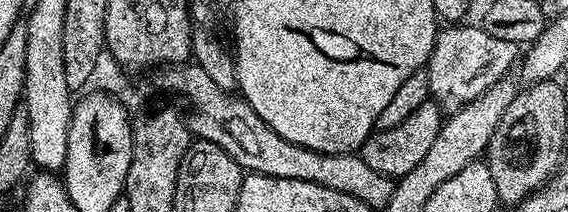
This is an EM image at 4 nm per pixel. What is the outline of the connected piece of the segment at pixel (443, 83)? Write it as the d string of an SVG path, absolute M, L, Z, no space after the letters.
M466 24L448 25L437 32L435 47L431 51L426 68L431 98L447 114L466 106L490 85L505 78L520 55L519 44L492 37L490 33L486 33L483 26Z

